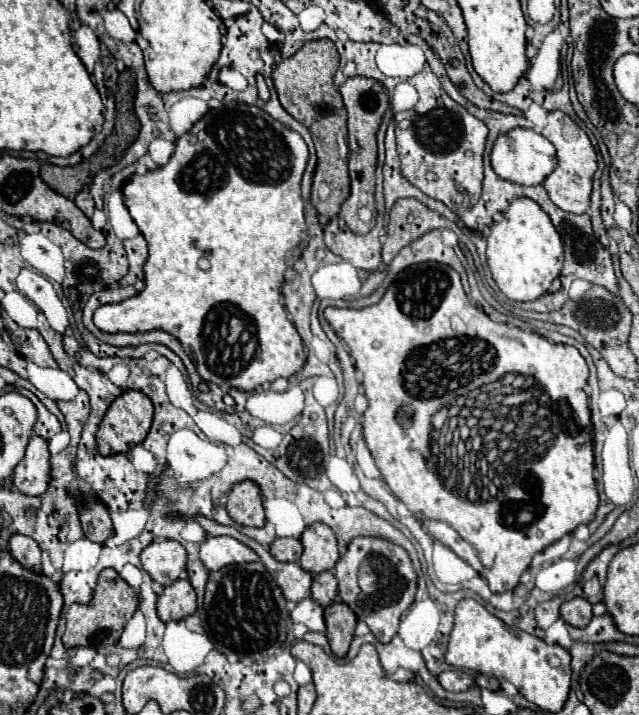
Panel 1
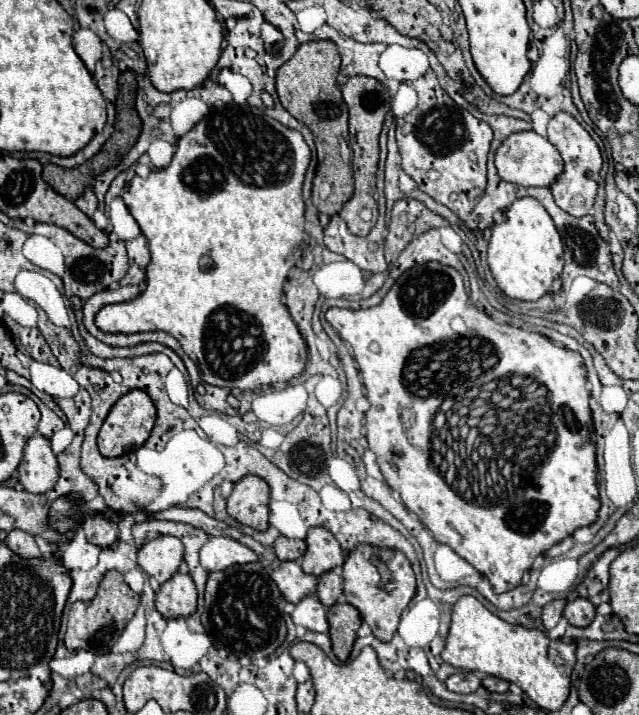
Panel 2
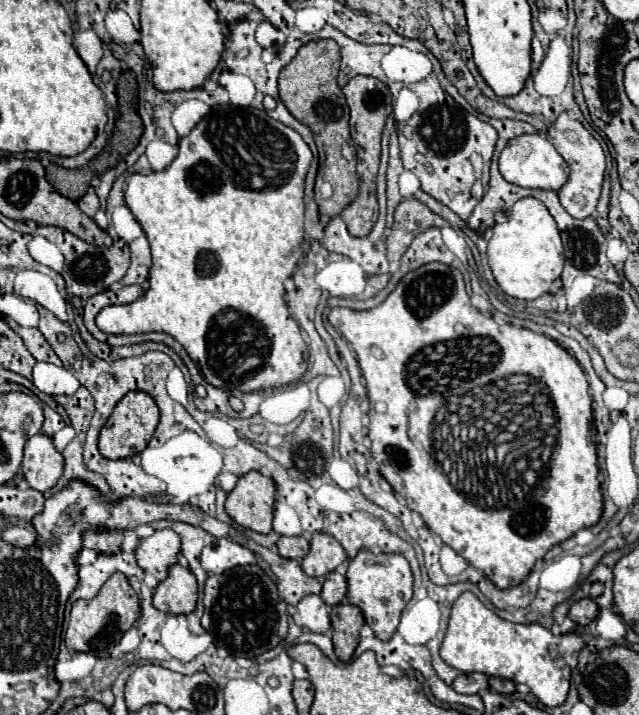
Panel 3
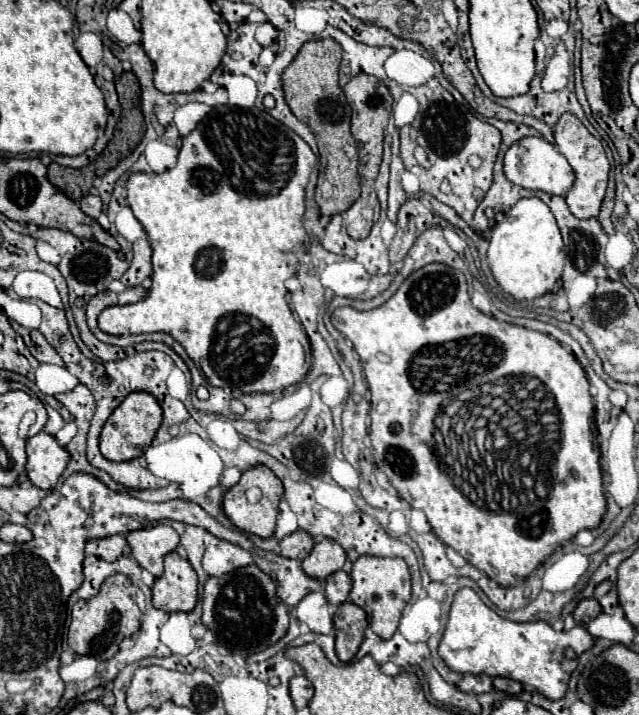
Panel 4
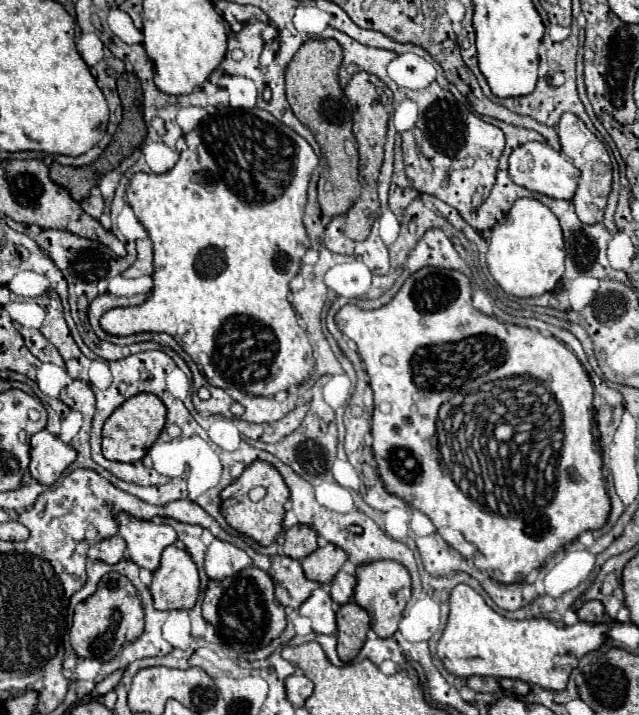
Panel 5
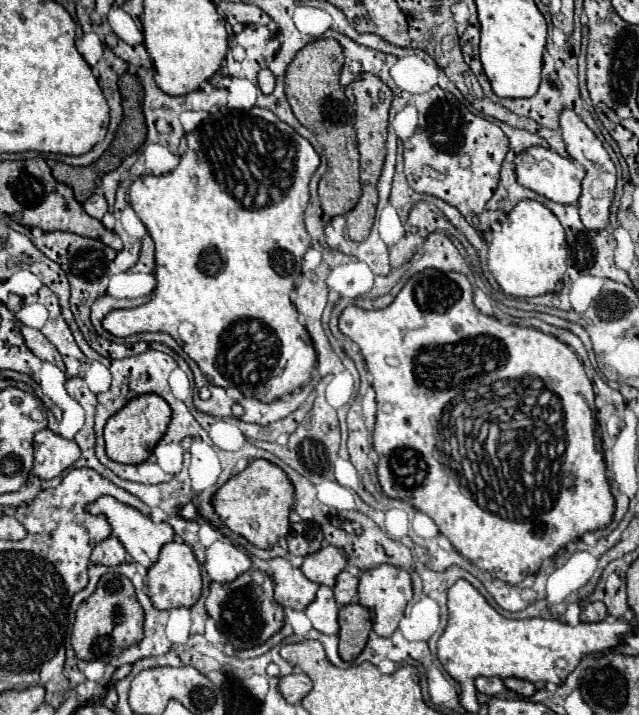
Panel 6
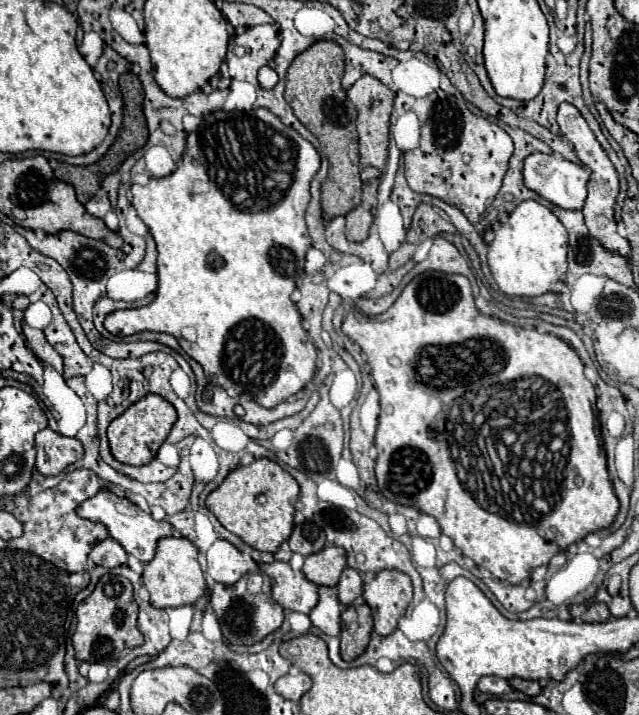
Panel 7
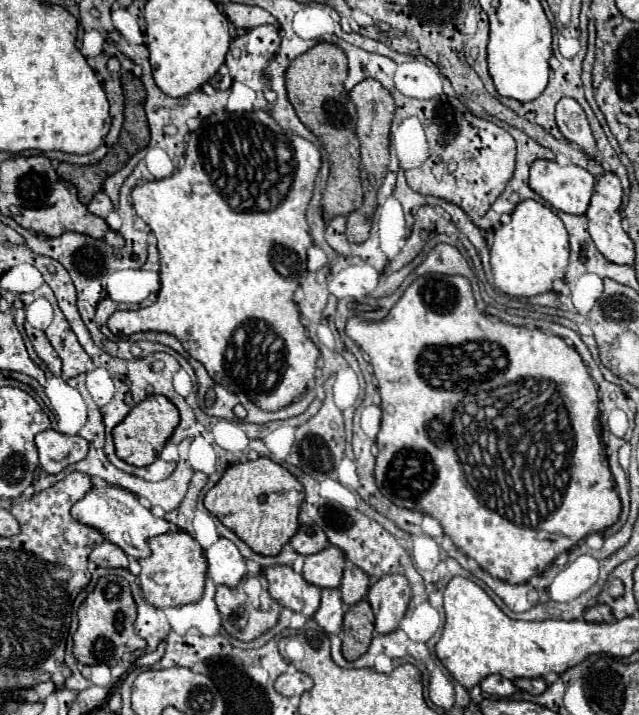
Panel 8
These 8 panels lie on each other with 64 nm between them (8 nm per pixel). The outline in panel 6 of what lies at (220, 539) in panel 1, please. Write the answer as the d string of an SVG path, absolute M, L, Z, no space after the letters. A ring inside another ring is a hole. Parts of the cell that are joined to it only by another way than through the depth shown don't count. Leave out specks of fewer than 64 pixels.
M216 540L206 550L206 572L210 580L230 582L238 574L250 570L252 562L244 550L234 546L230 540Z

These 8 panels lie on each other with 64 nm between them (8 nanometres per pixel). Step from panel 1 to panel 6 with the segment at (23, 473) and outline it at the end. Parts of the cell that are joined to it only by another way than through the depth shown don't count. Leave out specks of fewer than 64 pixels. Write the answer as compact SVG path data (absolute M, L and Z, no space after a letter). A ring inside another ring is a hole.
M44 428L34 434L34 466L32 472L40 480L52 480L80 458L74 440L66 440Z

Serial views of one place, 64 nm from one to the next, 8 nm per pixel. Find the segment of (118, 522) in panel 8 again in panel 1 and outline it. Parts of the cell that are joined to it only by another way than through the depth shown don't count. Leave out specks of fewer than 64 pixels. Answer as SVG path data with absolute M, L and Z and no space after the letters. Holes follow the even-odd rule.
M176 540L152 542L142 550L140 562L154 582L170 586L178 580L180 572L186 570L186 550Z

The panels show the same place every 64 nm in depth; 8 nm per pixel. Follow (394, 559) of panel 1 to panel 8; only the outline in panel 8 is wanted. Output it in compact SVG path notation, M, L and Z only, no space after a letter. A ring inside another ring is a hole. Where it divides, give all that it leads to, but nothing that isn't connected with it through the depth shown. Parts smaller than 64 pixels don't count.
M386 574L368 588L368 602L374 612L378 634L390 634L404 618L412 590L402 574Z

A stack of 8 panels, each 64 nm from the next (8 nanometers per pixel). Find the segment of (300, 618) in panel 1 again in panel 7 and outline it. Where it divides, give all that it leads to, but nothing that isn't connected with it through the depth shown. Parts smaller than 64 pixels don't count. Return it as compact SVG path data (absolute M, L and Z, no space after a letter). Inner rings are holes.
M320 586L320 600L308 614L312 624L328 636L338 636L340 634L340 612L342 612L342 606L338 602L336 588Z

